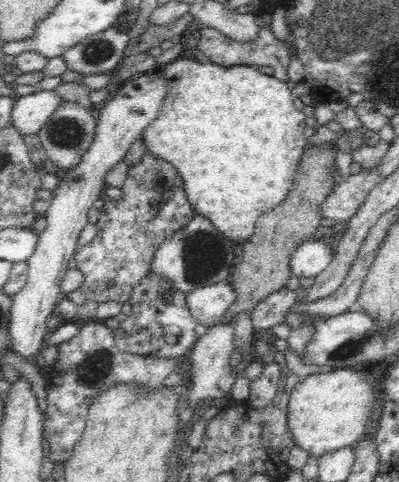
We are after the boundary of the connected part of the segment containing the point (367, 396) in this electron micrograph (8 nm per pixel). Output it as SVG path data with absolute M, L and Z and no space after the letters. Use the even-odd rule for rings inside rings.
M332 368L326 373L314 373L301 379L295 384L290 393L289 415L287 422L295 438L296 445L307 451L308 455L321 457L327 451L341 449L347 445L353 445L365 436L365 430L371 420L373 405L381 391L382 380L371 371L359 368Z

